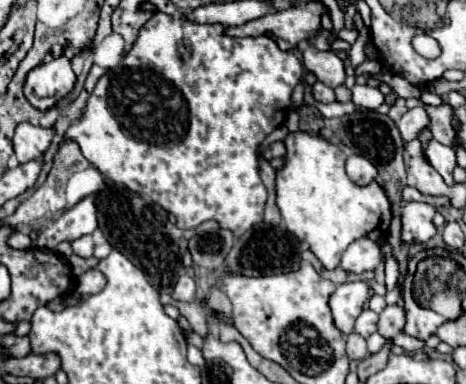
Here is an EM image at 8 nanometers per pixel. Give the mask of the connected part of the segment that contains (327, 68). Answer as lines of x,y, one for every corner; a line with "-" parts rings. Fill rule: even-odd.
306,50
304,52
304,66
306,70
314,72
320,82
330,88
344,84
344,62
338,58
336,52
320,52
320,50

